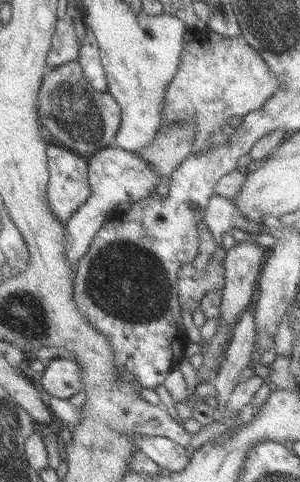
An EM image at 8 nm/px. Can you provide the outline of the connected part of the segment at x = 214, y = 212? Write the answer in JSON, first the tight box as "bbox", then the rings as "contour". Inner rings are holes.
{"bbox":[200,195,268,254],"contour":[[[212,195],[207,200],[207,205],[203,210],[200,221],[207,227],[211,236],[215,239],[218,254],[224,253],[221,250],[221,235],[229,232],[232,228],[249,234],[268,232],[264,226],[260,228],[254,222],[245,222],[240,214],[240,210],[236,208],[231,199],[215,195]]]}

